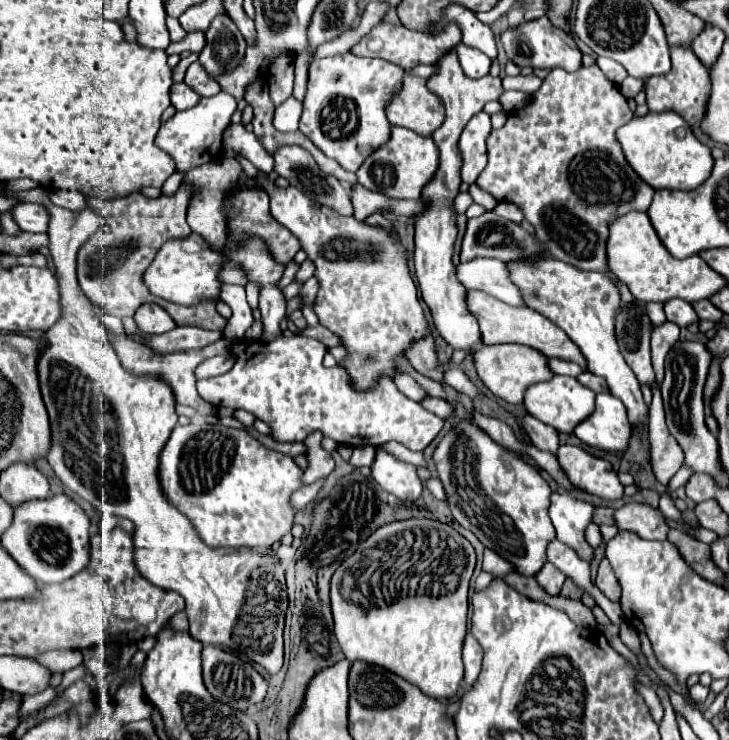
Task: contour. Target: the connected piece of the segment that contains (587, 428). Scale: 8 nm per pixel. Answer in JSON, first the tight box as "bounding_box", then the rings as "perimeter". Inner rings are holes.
{"bounding_box":[574,394,632,450],"perimeter":[[[596,394],[594,412],[574,428],[578,440],[602,450],[626,450],[632,428],[624,404],[612,394]]]}

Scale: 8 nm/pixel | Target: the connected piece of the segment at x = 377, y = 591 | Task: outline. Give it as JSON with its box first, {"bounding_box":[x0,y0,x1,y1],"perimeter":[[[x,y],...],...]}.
{"bounding_box":[330,518,476,700],"perimeter":[[[410,518],[380,526],[336,568],[330,580],[334,636],[344,656],[350,662],[366,660],[384,666],[418,686],[426,696],[438,700],[454,698],[464,676],[462,640],[466,636],[468,582],[474,572],[474,564],[476,554],[472,544],[450,524],[428,518]]]}

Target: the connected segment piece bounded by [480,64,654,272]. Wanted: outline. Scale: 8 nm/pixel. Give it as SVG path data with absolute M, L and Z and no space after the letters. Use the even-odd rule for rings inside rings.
M594 64L574 74L552 70L530 102L508 114L508 122L500 130L492 130L488 144L488 166L480 174L480 188L496 200L512 202L522 208L526 220L536 228L538 240L548 248L550 256L568 262L580 270L608 272L606 268L606 236L608 224L616 216L632 210L646 212L654 190L626 164L622 148L614 132L632 118L632 110L618 86L610 82ZM576 158L576 192L568 178L570 162Z

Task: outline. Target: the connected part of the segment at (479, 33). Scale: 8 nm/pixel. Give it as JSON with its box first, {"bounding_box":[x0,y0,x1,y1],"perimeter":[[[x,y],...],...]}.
{"bounding_box":[430,4,498,54],"perimeter":[[[452,4],[450,8],[446,8],[444,12],[444,18],[442,22],[438,24],[438,28],[432,28],[430,32],[438,32],[446,26],[446,22],[454,22],[460,26],[462,30],[462,42],[466,46],[472,46],[472,48],[478,48],[486,54],[498,54],[496,52],[496,40],[494,40],[494,32],[490,26],[482,24],[474,14],[472,10],[468,8],[462,8],[458,4]]]}

